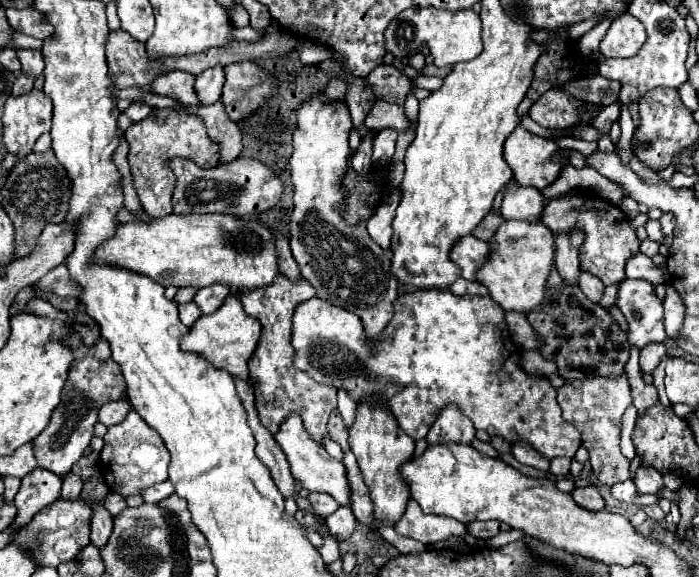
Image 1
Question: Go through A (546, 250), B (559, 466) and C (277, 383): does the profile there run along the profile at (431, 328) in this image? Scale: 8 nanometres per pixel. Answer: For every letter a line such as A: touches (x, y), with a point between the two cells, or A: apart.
A: touches (496, 302)
B: touches (561, 456)
C: touches (295, 350)

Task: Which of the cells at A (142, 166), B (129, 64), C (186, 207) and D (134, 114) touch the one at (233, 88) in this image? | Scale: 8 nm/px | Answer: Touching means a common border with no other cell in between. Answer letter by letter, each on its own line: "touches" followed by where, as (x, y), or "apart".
A: apart
B: apart
C: apart
D: apart

